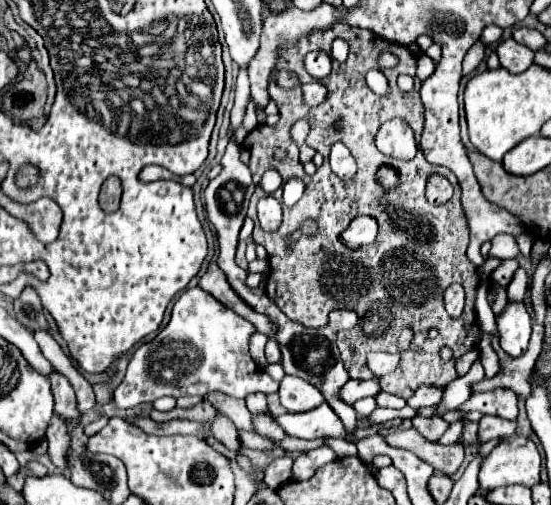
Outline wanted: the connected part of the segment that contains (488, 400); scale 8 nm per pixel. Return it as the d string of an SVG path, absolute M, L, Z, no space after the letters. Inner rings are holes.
M497 389L485 393L473 393L461 407L443 415L447 423L461 421L469 411L481 411L483 415L497 415L503 419L517 419L517 395L511 389Z

